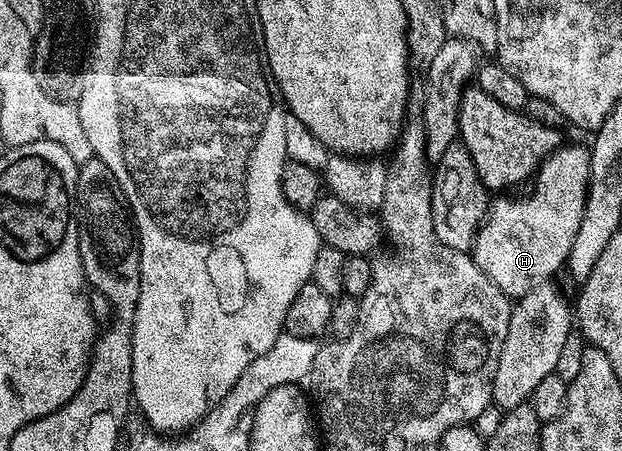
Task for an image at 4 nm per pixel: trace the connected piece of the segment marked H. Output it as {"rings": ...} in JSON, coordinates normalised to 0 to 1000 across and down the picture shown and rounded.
{"rings":[[[912,317],[879,346],[865,370],[847,435],[833,435],[828,443],[801,443],[786,455],[781,486],[762,521],[759,565],[768,596],[788,619],[805,647],[822,661],[850,656],[876,625],[883,612],[905,601],[916,570],[920,537],[926,528],[926,510],[932,510],[932,492],[942,463],[942,426],[949,417],[949,328]]]}

